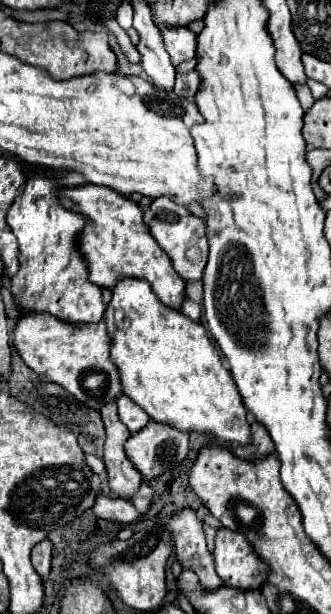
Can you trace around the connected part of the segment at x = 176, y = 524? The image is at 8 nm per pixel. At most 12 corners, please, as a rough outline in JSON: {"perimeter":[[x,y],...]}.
{"perimeter":[[179,511],[169,529],[175,557],[205,591],[223,583],[215,573],[201,521]]}

